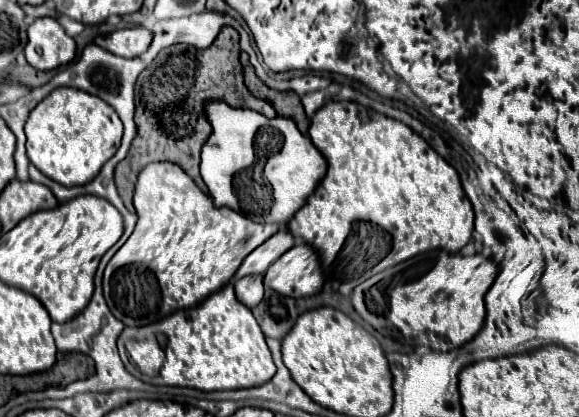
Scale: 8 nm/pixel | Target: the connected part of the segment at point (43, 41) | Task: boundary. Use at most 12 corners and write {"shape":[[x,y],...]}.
{"shape":[[55,18],[27,28],[25,58],[53,70],[75,58],[75,40]]}

